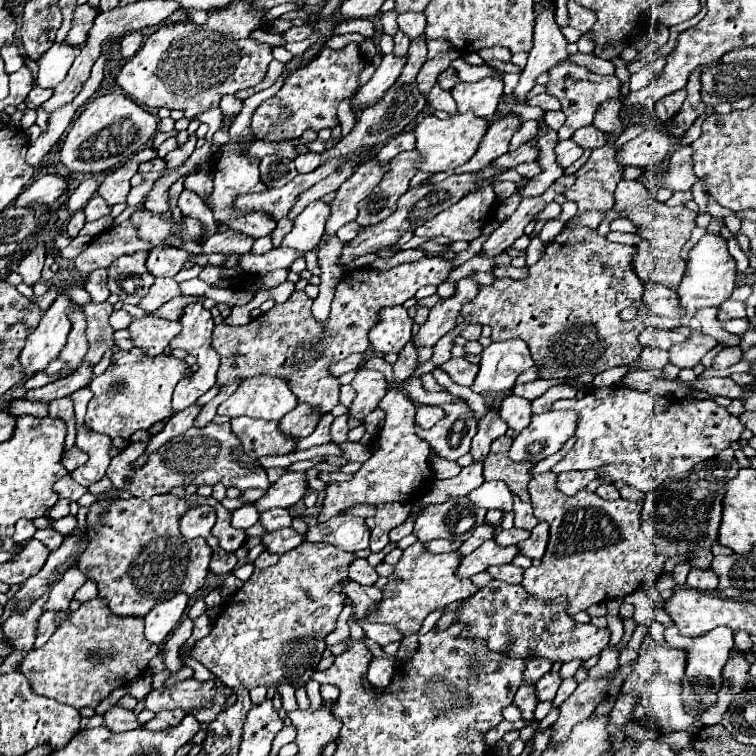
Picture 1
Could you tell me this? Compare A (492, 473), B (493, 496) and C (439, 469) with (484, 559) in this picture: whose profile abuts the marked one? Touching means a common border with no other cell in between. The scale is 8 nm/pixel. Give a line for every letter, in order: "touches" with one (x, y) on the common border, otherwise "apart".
A: apart
B: apart
C: apart

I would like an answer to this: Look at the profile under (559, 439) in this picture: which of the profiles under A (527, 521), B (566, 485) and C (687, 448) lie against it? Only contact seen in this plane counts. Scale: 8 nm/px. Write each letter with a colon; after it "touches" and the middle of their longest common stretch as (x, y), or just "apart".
A: apart
B: apart
C: touches (570, 409)

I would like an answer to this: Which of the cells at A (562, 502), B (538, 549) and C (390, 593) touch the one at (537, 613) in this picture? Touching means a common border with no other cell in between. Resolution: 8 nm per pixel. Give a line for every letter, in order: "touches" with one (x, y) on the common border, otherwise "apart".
A: touches (547, 601)
B: apart
C: touches (470, 596)

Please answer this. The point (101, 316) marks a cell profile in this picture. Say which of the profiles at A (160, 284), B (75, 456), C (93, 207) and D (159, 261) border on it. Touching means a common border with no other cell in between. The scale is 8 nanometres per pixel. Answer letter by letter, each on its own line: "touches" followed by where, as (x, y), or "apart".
A: apart
B: apart
C: apart
D: apart

